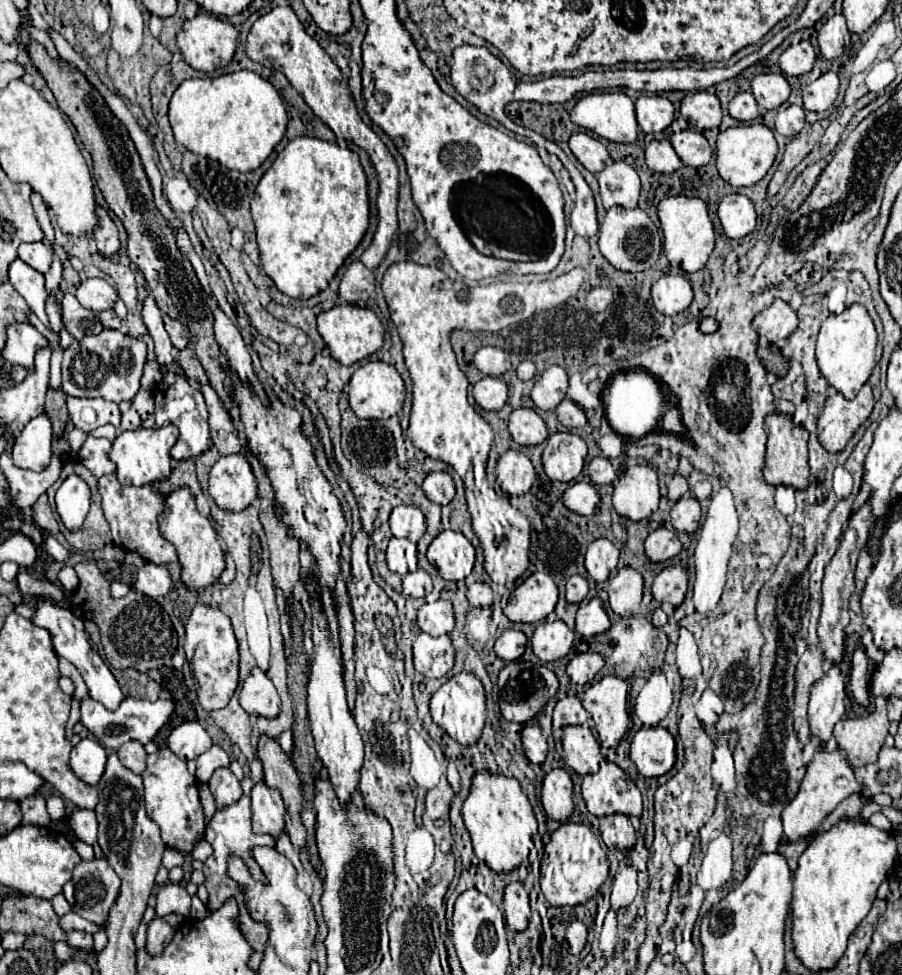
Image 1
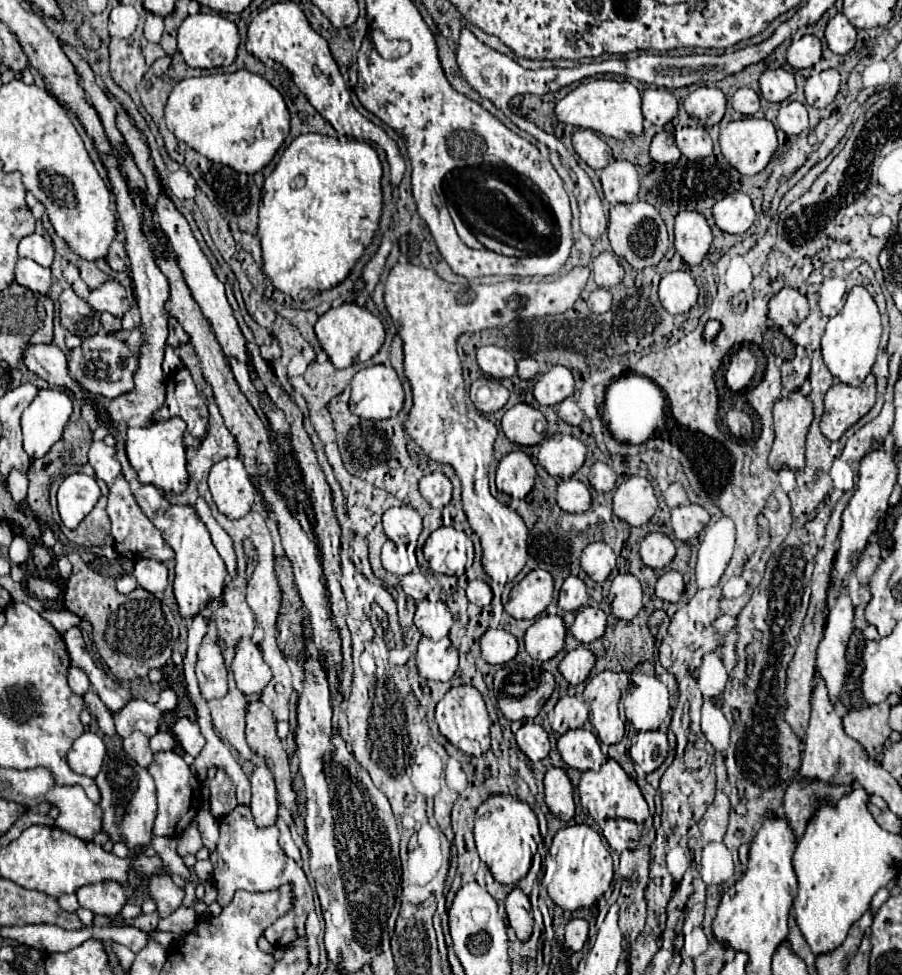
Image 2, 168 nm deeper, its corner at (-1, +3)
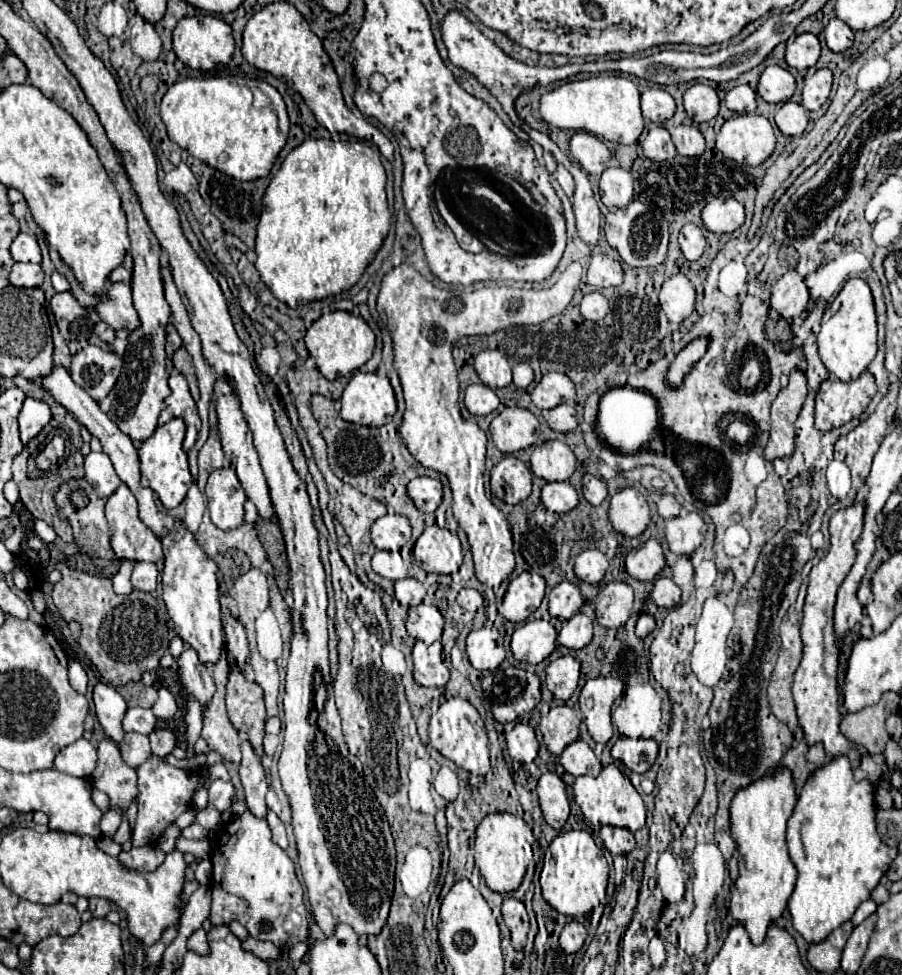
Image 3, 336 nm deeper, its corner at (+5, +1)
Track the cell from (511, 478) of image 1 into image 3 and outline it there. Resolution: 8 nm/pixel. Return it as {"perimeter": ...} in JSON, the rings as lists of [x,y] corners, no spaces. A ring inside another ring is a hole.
{"perimeter":[[[504,456],[490,474],[492,494],[506,504],[518,504],[530,496],[532,472],[514,456]]]}

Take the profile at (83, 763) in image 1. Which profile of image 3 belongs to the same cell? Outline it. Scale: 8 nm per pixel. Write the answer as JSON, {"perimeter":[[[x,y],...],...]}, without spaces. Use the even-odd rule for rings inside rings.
{"perimeter":[[[80,738],[58,752],[54,768],[70,776],[88,778],[96,768],[96,748],[88,740]]]}

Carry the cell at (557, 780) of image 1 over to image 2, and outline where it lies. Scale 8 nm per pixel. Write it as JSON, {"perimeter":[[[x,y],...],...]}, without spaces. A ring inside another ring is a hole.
{"perimeter":[[[550,768],[544,776],[544,802],[554,818],[572,820],[574,816],[574,788],[562,768]]]}

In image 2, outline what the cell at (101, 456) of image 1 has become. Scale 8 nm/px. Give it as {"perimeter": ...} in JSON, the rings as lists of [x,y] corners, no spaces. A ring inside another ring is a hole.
{"perimeter":[[[92,442],[88,450],[88,462],[96,472],[96,478],[102,478],[108,486],[120,474],[120,464],[114,460],[114,446],[106,446],[104,442]]]}

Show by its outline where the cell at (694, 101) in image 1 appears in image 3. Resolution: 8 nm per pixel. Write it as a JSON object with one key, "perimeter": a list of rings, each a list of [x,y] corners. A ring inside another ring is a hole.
{"perimeter":[[[694,84],[684,92],[686,114],[698,124],[710,122],[712,118],[716,118],[718,104],[720,100],[716,96],[716,90],[708,84]]]}

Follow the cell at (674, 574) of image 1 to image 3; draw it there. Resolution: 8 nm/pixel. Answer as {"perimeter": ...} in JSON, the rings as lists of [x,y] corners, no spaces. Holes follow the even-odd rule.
{"perimeter":[[[660,576],[654,580],[654,590],[650,596],[660,608],[674,608],[680,602],[680,588],[674,584],[672,578]]]}

